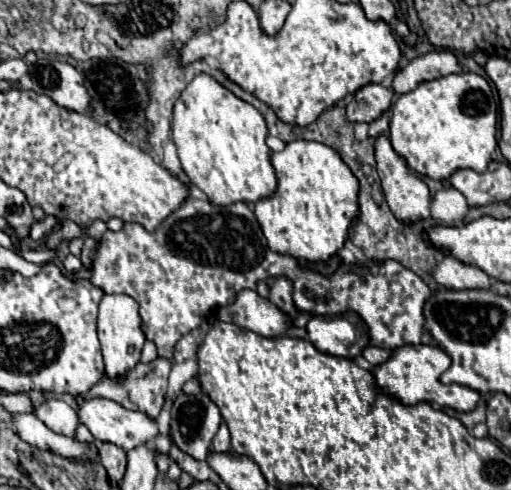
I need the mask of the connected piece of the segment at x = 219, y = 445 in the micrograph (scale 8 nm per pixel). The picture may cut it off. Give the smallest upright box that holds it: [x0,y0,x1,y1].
[212,422,230,452]

